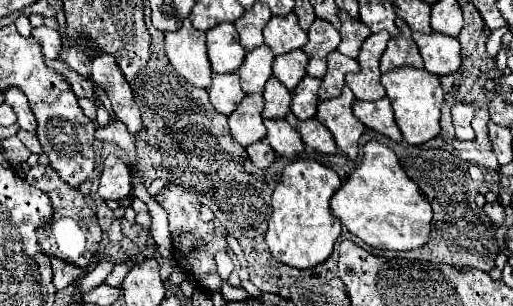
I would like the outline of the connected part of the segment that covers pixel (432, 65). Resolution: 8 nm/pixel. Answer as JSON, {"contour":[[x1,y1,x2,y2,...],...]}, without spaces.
{"contour":[[412,32,412,38,420,50,424,60,424,68,430,74,444,76,454,74,460,66,460,44,452,36,444,36,438,32,432,34,418,34]]}

